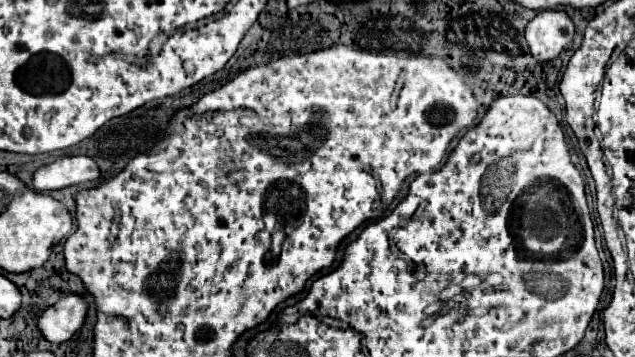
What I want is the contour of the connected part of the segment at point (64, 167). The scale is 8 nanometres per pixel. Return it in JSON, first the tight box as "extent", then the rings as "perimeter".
{"extent":[34,156,100,192],"perimeter":[[[64,156],[34,172],[34,188],[40,192],[84,184],[100,178],[100,168],[90,156]]]}

